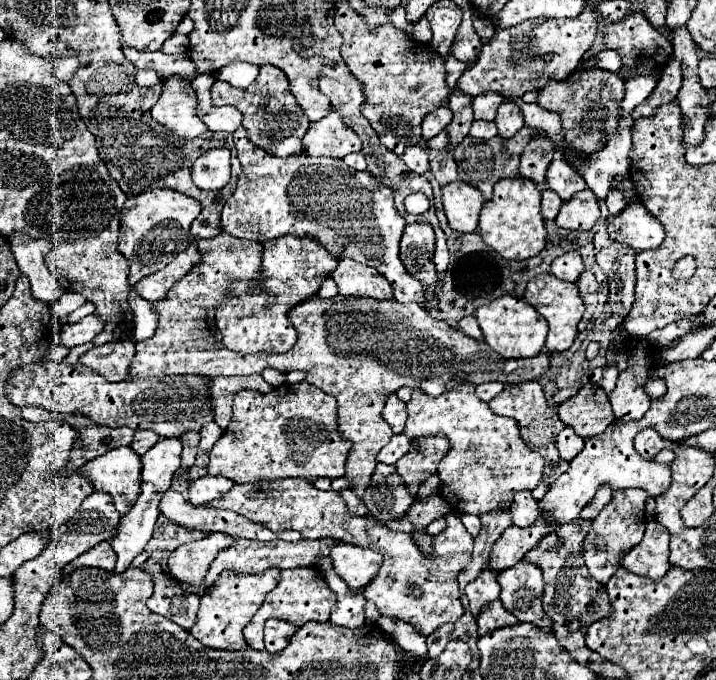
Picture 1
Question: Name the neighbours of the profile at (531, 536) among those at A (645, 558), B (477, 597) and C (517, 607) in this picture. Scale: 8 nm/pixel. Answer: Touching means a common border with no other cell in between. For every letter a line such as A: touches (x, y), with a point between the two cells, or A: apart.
A: apart
B: touches (491, 570)
C: touches (511, 565)

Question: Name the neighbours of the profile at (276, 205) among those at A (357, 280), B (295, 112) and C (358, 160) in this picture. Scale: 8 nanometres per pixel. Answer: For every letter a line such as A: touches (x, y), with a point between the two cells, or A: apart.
A: touches (374, 269)
B: touches (263, 149)
C: touches (352, 167)

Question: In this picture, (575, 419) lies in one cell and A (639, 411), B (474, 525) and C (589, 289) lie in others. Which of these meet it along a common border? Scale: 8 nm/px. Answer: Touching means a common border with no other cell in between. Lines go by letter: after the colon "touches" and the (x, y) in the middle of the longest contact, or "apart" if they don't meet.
A: touches (611, 407)
B: apart
C: apart

